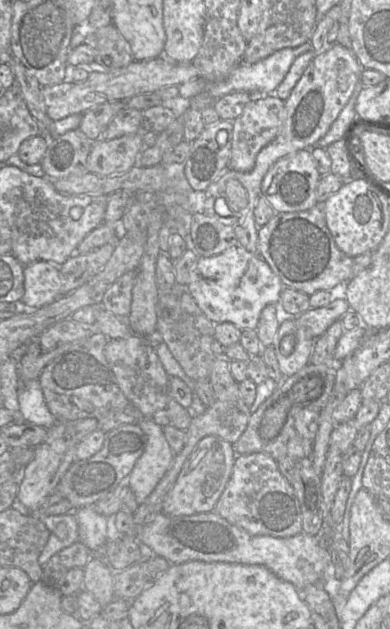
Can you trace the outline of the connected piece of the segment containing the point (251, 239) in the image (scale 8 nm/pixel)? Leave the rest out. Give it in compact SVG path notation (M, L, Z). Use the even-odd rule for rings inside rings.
M336 42L322 52L317 52L285 101L285 119L277 137L258 153L252 171L243 173L228 168L205 190L206 198L203 215L213 218L234 215L228 203L226 184L230 179L237 179L247 191L248 205L244 210L244 215L233 228L239 244L252 254L261 257L258 249L259 227L255 222L254 209L261 196L263 178L271 166L279 159L299 150L313 148L325 136L352 96L364 69L352 49L348 49Z

